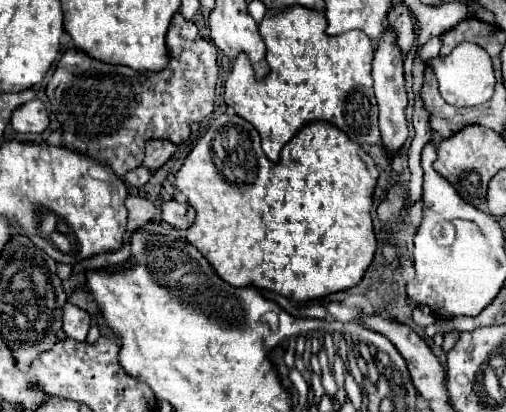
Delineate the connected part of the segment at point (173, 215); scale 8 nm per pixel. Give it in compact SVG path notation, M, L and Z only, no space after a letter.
M170 200L170 202L162 204L162 220L180 228L180 230L190 228L194 222L194 216L196 216L196 212L188 202Z

